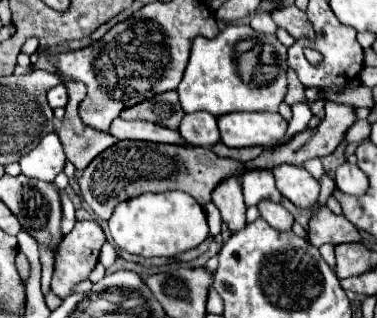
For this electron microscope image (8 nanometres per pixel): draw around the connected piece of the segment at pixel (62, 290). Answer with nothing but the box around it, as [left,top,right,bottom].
[52,220,106,300]

